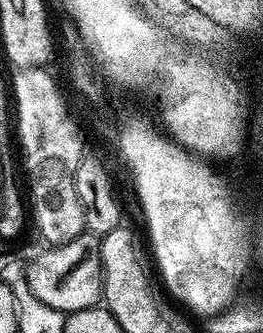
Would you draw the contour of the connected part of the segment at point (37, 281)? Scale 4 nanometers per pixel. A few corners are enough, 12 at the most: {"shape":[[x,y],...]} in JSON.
{"shape":[[87,238],[27,268],[33,294],[64,314],[103,300]]}

